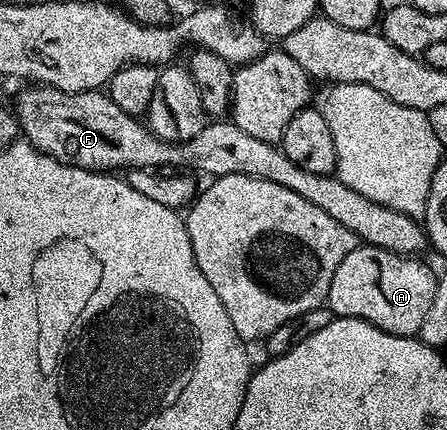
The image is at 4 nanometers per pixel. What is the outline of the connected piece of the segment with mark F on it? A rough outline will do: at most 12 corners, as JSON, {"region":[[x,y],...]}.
{"region":[[37,83],[21,136],[65,165],[173,167],[280,183],[359,242],[403,255],[425,228],[275,142],[211,120],[161,141],[105,92]]}

